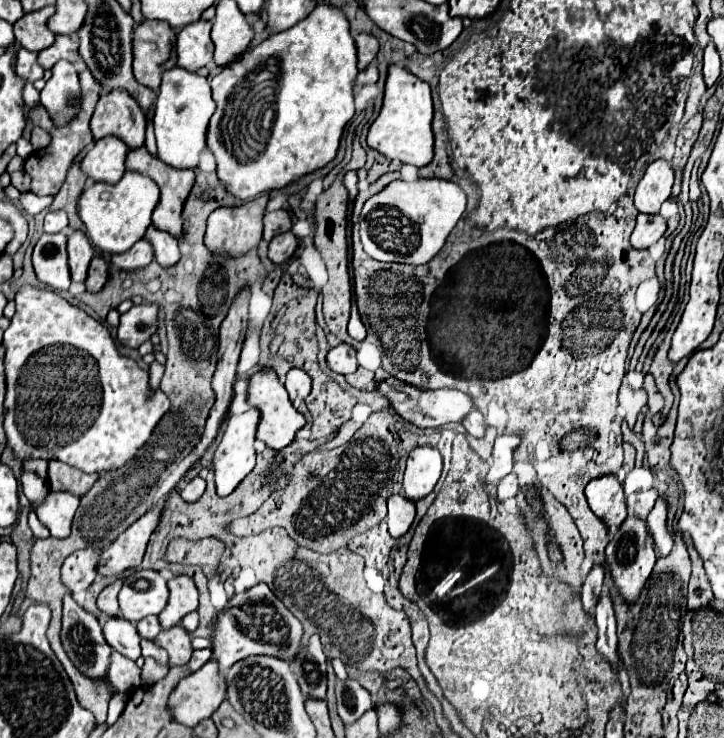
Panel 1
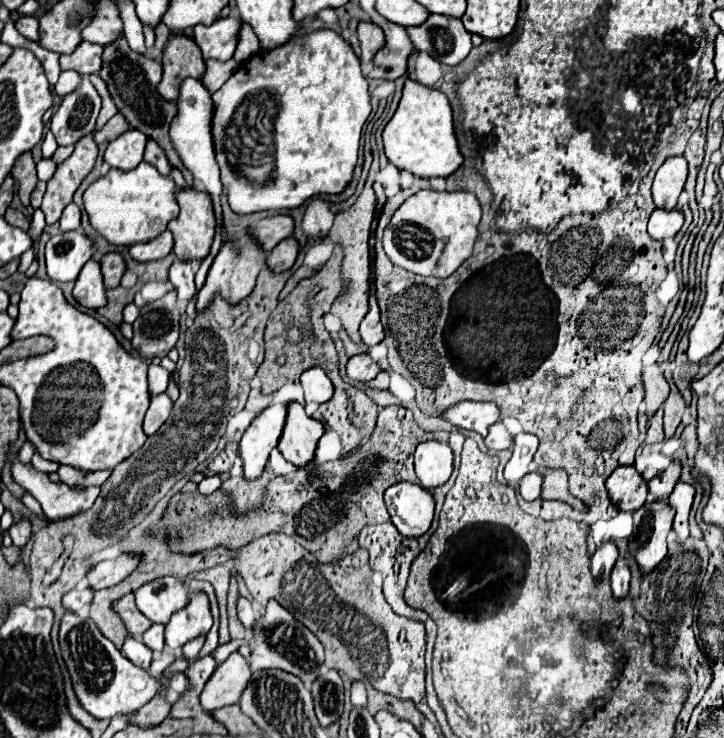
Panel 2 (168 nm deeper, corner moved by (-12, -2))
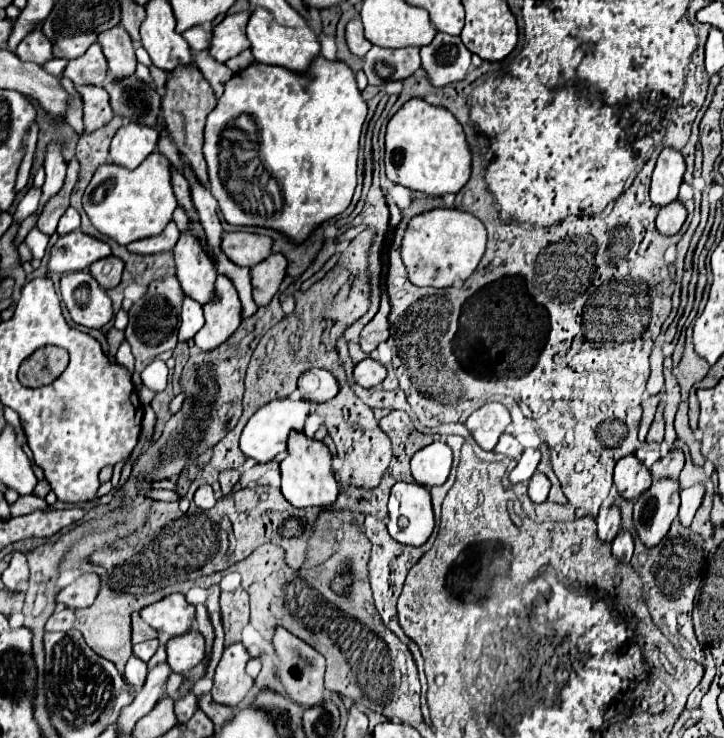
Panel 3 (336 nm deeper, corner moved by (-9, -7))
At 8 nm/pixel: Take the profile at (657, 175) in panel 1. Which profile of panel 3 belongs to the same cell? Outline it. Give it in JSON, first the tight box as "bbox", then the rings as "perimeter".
{"bbox":[649,148,685,208],"perimeter":[[[665,148],[661,152],[655,172],[653,172],[651,192],[649,192],[651,202],[659,208],[675,202],[677,194],[679,194],[679,186],[683,182],[683,174],[685,174],[683,156],[673,148]]]}

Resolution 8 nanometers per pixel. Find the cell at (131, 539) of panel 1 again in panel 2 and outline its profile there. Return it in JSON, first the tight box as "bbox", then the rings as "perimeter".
{"bbox":[88,555,138,591],"perimeter":[[[120,555],[116,559],[106,559],[98,563],[94,569],[88,571],[88,585],[92,591],[112,587],[120,583],[126,575],[130,575],[136,569],[138,557],[134,555]]]}

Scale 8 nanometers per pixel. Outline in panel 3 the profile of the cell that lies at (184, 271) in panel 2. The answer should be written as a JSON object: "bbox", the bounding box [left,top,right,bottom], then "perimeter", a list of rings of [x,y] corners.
{"bbox":[179,296,203,340],"perimeter":[[[183,296],[179,340],[193,338],[201,326],[203,326],[203,308],[201,308],[201,304],[197,300],[189,298],[189,296]]]}

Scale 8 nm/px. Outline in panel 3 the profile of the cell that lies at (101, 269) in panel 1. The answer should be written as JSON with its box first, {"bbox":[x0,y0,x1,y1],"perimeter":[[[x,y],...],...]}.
{"bbox":[89,256,123,288],"perimeter":[[[107,256],[97,260],[93,266],[89,266],[93,278],[101,284],[101,288],[115,288],[121,282],[123,274],[123,260],[115,256]]]}

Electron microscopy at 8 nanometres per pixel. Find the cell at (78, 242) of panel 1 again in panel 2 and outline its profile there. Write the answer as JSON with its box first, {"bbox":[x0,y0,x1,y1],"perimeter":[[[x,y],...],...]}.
{"bbox":[74,259,108,309],"perimeter":[[[90,259],[74,281],[74,299],[86,309],[100,309],[108,303],[106,287],[102,283],[102,273],[98,261]]]}

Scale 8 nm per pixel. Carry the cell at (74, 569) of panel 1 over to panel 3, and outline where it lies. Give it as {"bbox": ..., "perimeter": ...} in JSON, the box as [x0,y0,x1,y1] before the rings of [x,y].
{"bbox":[45,606,75,632],"perimeter":[[[59,606],[59,610],[55,610],[51,614],[51,620],[47,622],[45,630],[47,632],[53,632],[53,630],[65,632],[65,630],[69,630],[73,626],[73,622],[75,622],[75,610],[71,610],[67,606]]]}

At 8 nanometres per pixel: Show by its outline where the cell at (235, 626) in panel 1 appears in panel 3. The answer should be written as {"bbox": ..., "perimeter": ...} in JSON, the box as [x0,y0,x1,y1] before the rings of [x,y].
{"bbox":[273,626,325,708],"perimeter":[[[277,626],[275,628],[275,636],[273,636],[273,648],[275,654],[279,658],[279,666],[277,666],[277,678],[283,684],[285,692],[297,700],[297,704],[301,704],[303,708],[309,708],[313,704],[321,704],[323,700],[323,674],[325,674],[325,658],[311,648],[307,642],[303,642],[301,638],[297,638],[295,634],[291,634],[289,630]]]}

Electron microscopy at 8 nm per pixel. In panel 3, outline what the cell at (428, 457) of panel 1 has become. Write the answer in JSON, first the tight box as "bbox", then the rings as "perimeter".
{"bbox":[411,442,453,488],"perimeter":[[[433,442],[421,450],[417,450],[411,458],[411,474],[417,484],[425,488],[445,484],[451,472],[453,454],[445,442]]]}

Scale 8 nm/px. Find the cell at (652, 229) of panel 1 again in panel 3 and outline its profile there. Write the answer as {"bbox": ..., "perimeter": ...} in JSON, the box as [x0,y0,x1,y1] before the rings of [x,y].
{"bbox":[655,200,687,236],"perimeter":[[[675,200],[675,204],[667,204],[665,208],[659,210],[655,226],[663,236],[673,236],[681,230],[685,218],[687,218],[685,206],[679,200]]]}

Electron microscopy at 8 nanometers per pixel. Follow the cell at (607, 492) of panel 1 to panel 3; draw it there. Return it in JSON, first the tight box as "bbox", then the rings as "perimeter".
{"bbox":[613,456,651,500],"perimeter":[[[625,456],[615,466],[613,484],[619,496],[623,496],[625,500],[637,500],[649,488],[651,476],[635,456]]]}

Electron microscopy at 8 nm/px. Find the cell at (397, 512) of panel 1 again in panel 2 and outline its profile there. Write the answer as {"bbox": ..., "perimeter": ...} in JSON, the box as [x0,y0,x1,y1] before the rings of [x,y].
{"bbox":[384,481,434,537],"perimeter":[[[400,481],[386,489],[384,501],[390,521],[404,537],[420,537],[430,529],[434,517],[434,497],[418,483]]]}

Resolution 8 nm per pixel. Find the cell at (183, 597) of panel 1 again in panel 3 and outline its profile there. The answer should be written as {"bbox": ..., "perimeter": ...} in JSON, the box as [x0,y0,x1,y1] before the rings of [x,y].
{"bbox":[165,628,205,674],"perimeter":[[[195,628],[181,636],[169,638],[165,646],[167,646],[167,662],[171,670],[181,674],[197,666],[205,656],[205,638]]]}

